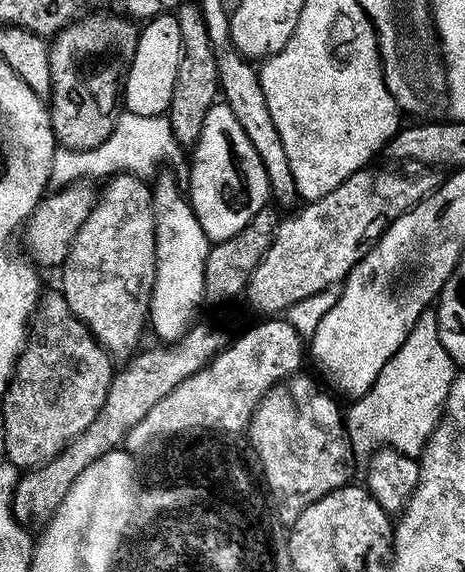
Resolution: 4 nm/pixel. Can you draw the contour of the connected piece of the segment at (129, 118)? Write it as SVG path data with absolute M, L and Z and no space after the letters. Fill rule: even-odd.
M123 110L114 117L109 138L89 150L56 147L51 163L50 187L58 190L80 182L95 182L98 176L110 178L117 172L132 172L142 180L150 181L160 171L159 160L179 160L184 149L171 133L166 115L146 116Z

